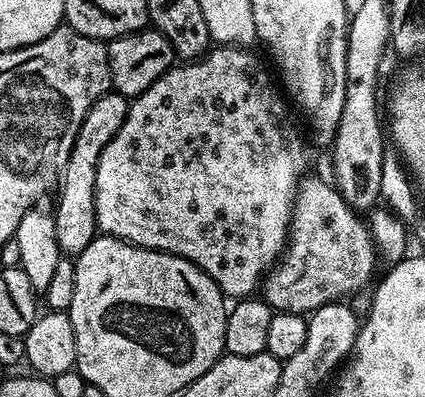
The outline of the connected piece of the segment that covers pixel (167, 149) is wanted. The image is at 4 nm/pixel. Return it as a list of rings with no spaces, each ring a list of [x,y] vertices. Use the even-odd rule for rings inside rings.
[[[217,45],[196,61],[174,65],[130,102],[120,129],[103,149],[97,161],[93,185],[93,218],[100,234],[112,235],[136,247],[149,247],[153,251],[165,251],[169,255],[182,255],[201,271],[206,271],[219,285],[226,297],[240,301],[252,296],[262,286],[267,272],[280,260],[289,237],[289,224],[294,222],[293,205],[297,189],[303,178],[305,155],[297,143],[292,143],[281,128],[281,119],[273,112],[273,87],[265,67],[252,55],[252,50],[236,45]]]

